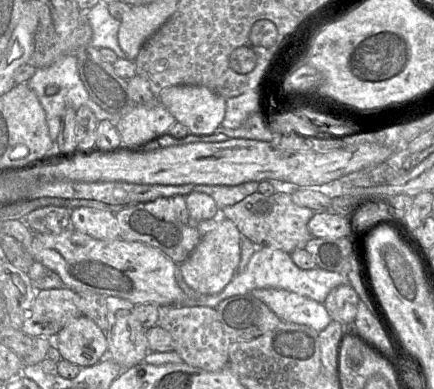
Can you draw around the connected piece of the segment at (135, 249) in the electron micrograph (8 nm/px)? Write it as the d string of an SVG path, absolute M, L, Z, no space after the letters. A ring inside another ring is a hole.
M69 227L57 235L35 234L29 246L29 252L34 260L41 262L48 270L58 274L66 287L78 293L94 292L119 297L135 305L176 306L184 302L184 292L176 281L176 263L160 249L148 244L125 241L121 238L99 240Z

